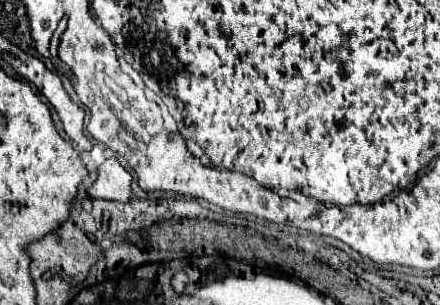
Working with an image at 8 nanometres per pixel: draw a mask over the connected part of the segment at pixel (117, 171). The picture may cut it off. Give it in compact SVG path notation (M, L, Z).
M109 158L99 166L99 178L95 188L89 188L87 192L93 198L131 202L135 198L131 192L131 182L133 182L133 176L119 164L119 160Z

